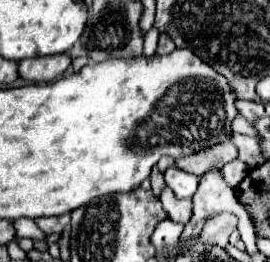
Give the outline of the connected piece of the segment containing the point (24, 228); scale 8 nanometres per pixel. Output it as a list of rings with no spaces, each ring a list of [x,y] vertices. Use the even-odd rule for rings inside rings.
[[[20,218],[18,220],[18,228],[16,228],[18,236],[24,236],[24,238],[32,238],[32,240],[46,240],[46,234],[34,224],[34,220],[30,218]]]

